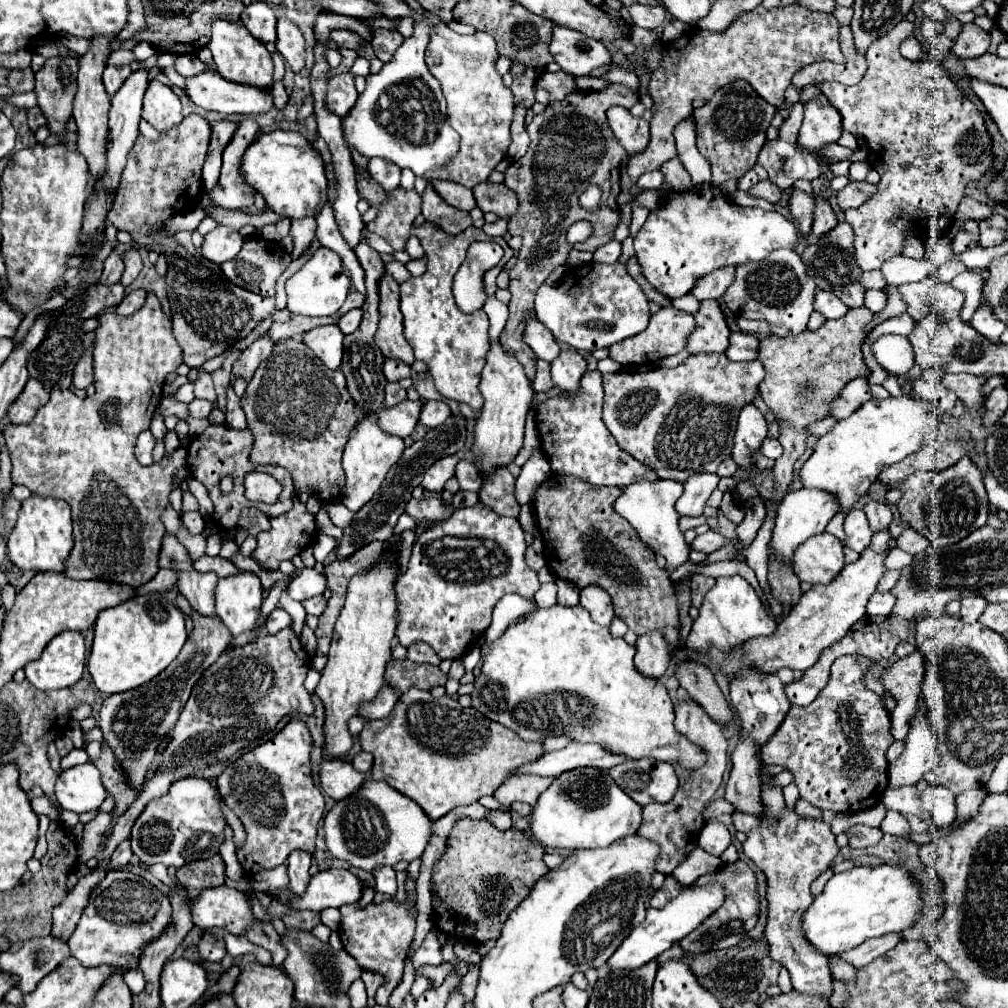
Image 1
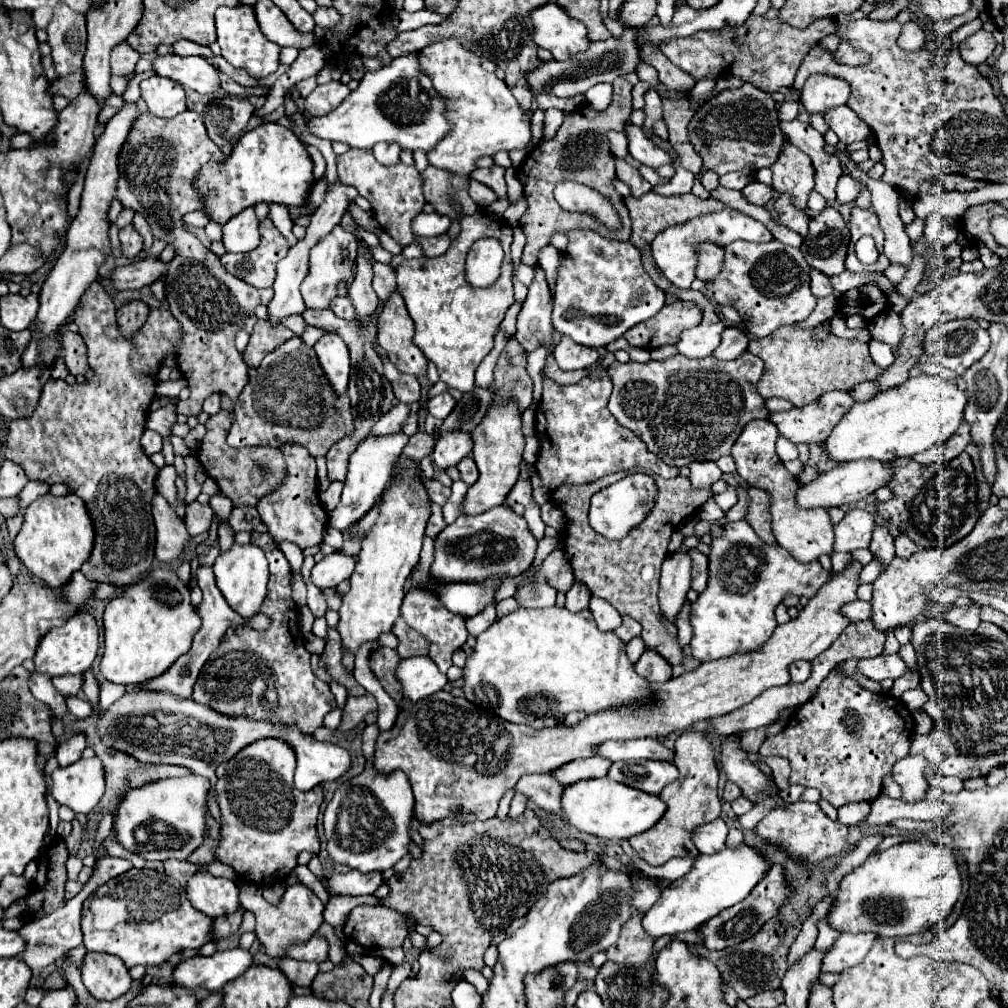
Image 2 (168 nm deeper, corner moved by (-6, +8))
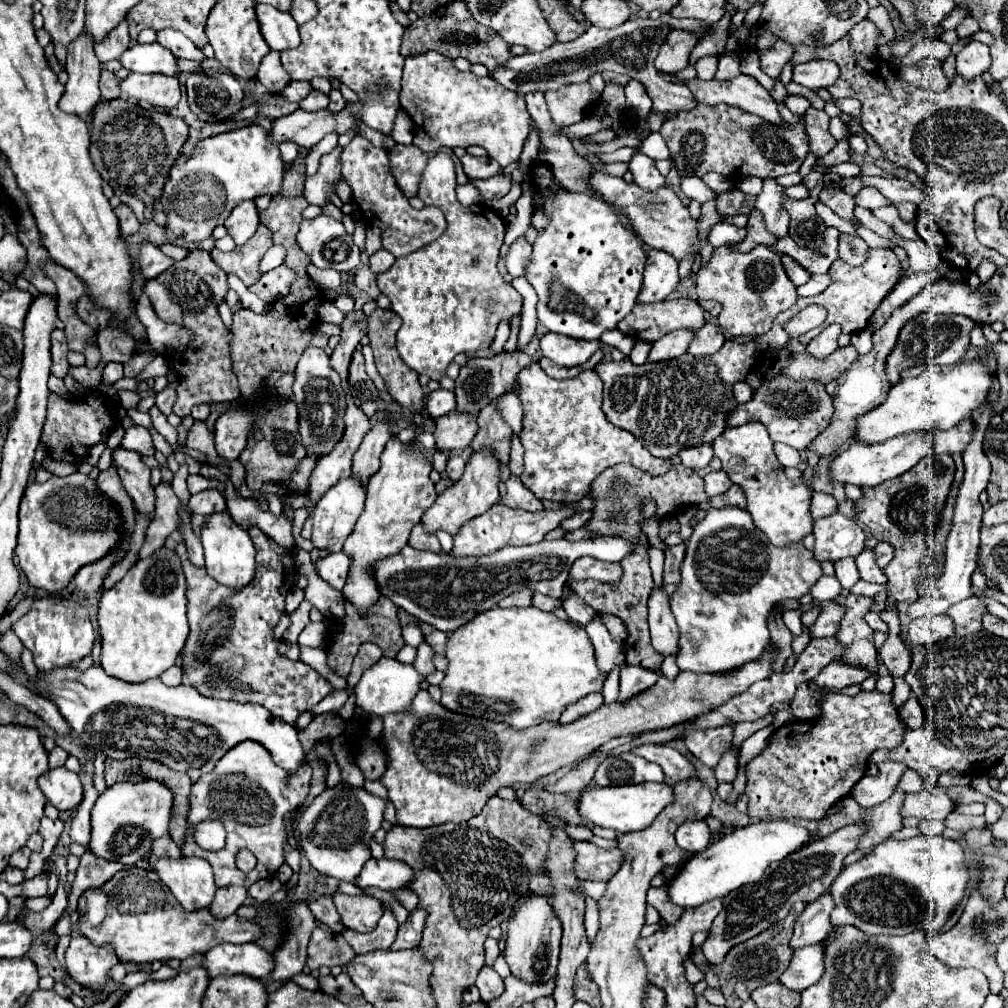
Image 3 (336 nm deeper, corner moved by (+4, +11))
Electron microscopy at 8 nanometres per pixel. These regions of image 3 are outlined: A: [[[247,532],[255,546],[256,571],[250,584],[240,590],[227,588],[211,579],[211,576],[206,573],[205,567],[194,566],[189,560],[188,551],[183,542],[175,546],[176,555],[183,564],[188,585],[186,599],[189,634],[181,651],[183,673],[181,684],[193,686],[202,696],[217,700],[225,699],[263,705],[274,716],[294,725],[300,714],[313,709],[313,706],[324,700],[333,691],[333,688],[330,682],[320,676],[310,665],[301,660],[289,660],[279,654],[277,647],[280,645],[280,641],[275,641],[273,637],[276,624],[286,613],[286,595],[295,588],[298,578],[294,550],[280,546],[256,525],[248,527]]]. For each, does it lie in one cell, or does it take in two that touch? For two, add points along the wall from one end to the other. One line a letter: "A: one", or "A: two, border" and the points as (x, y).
A: one

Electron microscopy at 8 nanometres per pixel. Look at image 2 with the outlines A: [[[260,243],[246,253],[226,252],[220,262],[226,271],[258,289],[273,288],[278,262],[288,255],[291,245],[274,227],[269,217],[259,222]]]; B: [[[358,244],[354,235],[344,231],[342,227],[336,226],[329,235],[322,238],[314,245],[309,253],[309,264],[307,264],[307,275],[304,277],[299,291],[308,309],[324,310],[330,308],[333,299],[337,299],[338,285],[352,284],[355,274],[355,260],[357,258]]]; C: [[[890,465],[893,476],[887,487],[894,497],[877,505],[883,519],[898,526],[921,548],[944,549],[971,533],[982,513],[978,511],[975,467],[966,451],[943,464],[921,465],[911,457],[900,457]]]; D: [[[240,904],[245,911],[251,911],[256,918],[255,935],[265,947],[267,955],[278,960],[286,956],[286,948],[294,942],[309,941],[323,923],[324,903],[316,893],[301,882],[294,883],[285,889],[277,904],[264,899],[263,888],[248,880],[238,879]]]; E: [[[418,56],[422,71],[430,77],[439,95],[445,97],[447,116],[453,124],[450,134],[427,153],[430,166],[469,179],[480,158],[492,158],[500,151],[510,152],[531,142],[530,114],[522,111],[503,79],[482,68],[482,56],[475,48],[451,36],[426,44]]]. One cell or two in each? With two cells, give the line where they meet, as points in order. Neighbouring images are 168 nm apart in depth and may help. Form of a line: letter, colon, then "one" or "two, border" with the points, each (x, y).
A: one
B: one
C: one
D: one
E: one

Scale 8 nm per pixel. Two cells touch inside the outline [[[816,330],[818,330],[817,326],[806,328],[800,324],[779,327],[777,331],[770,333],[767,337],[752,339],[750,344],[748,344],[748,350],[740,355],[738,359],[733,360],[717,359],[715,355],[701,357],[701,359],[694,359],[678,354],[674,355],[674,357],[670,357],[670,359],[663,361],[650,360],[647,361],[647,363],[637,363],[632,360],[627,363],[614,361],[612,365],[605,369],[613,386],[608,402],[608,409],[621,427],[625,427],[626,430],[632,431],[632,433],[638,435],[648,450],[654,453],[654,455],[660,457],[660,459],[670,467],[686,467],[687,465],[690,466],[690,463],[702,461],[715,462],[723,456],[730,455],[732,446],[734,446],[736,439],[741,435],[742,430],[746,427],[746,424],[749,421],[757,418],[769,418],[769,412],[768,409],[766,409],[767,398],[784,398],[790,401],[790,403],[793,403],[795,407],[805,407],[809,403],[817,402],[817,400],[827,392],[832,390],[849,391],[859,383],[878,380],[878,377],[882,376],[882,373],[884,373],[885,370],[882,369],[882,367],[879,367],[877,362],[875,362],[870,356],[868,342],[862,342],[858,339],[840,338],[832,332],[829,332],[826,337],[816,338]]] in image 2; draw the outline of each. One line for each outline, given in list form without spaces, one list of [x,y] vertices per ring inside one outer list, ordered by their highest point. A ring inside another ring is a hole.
[[[800,324],[779,327],[777,331],[767,337],[756,338],[748,344],[748,351],[764,360],[764,376],[757,385],[758,393],[765,398],[784,398],[793,403],[795,407],[805,407],[809,403],[817,402],[818,399],[832,390],[849,391],[855,385],[866,381],[878,380],[884,369],[877,365],[870,356],[868,342],[858,339],[840,338],[829,332],[828,336],[816,338],[817,326],[806,328]]]
[[[748,350],[733,360],[717,359],[715,355],[694,359],[678,354],[670,359],[650,360],[647,363],[614,361],[605,371],[613,386],[608,402],[611,415],[621,427],[638,435],[648,450],[670,467],[686,467],[702,461],[715,462],[728,456],[749,421],[769,418],[767,398],[762,397],[757,389],[764,376],[764,360]]]

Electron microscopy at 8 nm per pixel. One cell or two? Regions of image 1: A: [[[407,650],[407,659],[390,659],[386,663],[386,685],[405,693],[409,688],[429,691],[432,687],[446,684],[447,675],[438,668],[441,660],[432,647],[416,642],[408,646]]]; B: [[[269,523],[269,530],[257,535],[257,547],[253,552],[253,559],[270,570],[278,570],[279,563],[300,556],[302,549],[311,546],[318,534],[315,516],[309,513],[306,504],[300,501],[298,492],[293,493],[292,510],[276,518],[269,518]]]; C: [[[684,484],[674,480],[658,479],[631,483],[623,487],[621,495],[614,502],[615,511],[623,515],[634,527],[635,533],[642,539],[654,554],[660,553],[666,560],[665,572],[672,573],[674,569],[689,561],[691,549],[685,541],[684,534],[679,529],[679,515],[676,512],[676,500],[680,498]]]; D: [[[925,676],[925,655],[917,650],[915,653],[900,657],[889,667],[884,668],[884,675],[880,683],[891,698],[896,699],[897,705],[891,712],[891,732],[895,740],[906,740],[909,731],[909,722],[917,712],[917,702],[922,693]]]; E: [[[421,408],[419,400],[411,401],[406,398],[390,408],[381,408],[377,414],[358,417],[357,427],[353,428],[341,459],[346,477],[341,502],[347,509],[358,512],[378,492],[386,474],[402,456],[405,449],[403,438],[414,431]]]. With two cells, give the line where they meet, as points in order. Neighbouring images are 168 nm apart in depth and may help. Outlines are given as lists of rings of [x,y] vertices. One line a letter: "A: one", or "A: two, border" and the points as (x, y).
A: two, border (407, 658), (414, 662), (437, 666)
B: one
C: one
D: one
E: two, border (377, 414), (376, 422), (385, 432), (402, 438)

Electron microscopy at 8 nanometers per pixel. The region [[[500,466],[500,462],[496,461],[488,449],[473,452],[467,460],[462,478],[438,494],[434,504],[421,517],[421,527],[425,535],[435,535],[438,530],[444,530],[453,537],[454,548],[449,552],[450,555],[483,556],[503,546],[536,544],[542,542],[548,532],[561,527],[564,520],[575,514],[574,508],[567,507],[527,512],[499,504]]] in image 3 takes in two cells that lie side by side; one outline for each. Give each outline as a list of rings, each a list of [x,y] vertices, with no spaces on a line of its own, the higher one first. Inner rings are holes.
[[[488,449],[473,452],[467,460],[462,478],[438,494],[434,504],[425,510],[421,517],[421,527],[425,535],[435,535],[438,530],[444,530],[453,537],[468,521],[487,512],[493,504],[499,503],[500,466],[500,462],[496,461],[495,456],[492,456]]]
[[[493,504],[487,512],[464,524],[463,528],[453,536],[454,548],[450,555],[455,557],[483,556],[492,553],[503,546],[526,546],[542,542],[546,534],[559,528],[562,522],[575,514],[574,508],[560,508],[558,510],[541,510],[527,512],[520,508],[510,508],[503,504]]]

